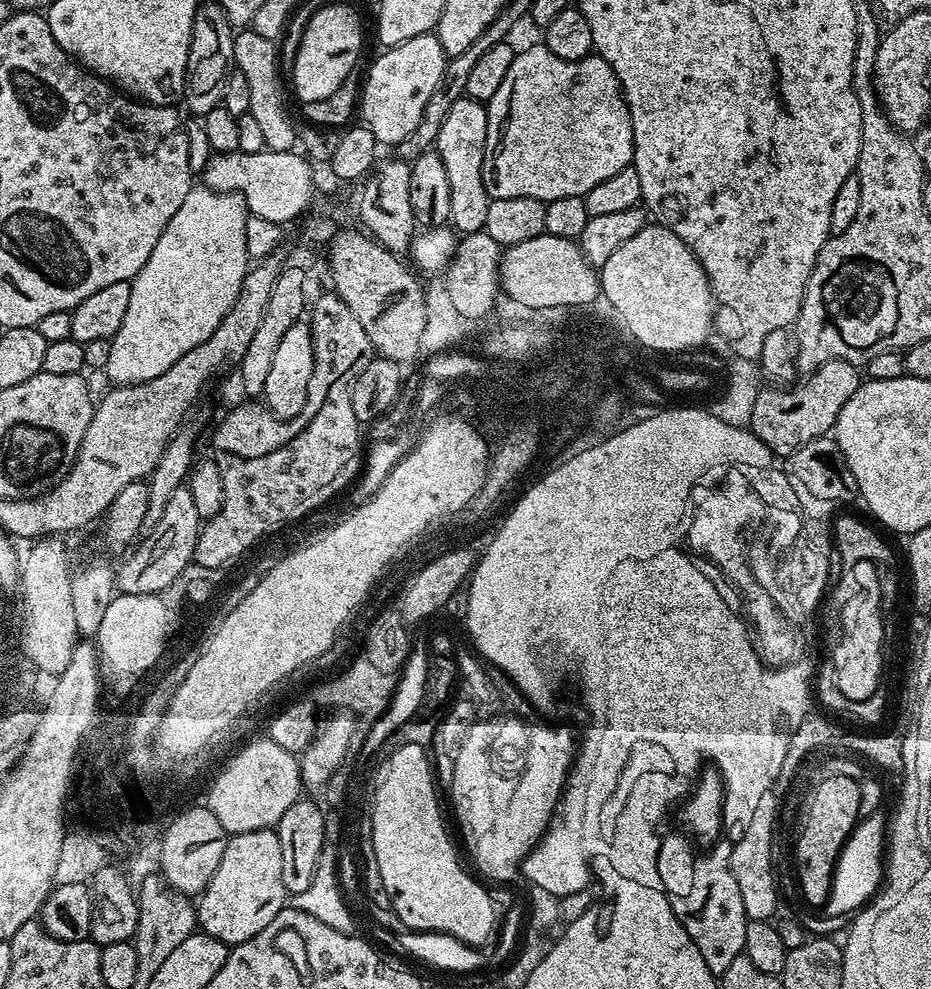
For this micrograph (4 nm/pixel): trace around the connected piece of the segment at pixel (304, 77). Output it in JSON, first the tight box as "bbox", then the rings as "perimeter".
{"bbox":[290,2,364,105],"perimeter":[[[328,2],[324,8],[317,10],[306,24],[290,71],[297,101],[303,105],[330,98],[330,94],[334,94],[334,90],[338,90],[338,86],[342,86],[342,82],[346,82],[346,78],[357,71],[356,63],[363,48],[364,28],[360,25],[359,14],[350,5]]]}

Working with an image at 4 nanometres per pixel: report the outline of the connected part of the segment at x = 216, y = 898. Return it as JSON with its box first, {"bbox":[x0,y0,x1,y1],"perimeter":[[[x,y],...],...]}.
{"bbox":[196,827,285,946],"perimeter":[[[275,827],[229,835],[214,878],[210,878],[198,896],[196,919],[199,931],[218,938],[218,942],[235,946],[254,938],[258,930],[266,930],[285,906],[282,842],[278,842]]]}

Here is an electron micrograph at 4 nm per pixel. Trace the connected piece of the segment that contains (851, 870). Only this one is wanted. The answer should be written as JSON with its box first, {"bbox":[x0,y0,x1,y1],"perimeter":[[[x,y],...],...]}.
{"bbox":[824,811,888,918],"perimeter":[[[883,811],[875,812],[857,821],[855,830],[836,860],[835,876],[832,879],[831,894],[824,907],[824,914],[830,918],[847,917],[862,908],[874,896],[884,876],[884,851],[888,818]]]}

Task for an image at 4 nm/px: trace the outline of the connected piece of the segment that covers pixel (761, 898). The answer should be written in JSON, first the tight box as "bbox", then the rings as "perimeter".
{"bbox":[730,792,780,921],"perimeter":[[[772,792],[762,794],[746,834],[742,834],[739,840],[732,844],[730,866],[734,879],[738,881],[738,891],[742,893],[742,906],[746,906],[749,920],[771,921],[777,915],[776,907],[780,904],[780,896],[776,893],[776,872],[772,869],[772,835],[776,832],[776,803],[777,797]]]}

